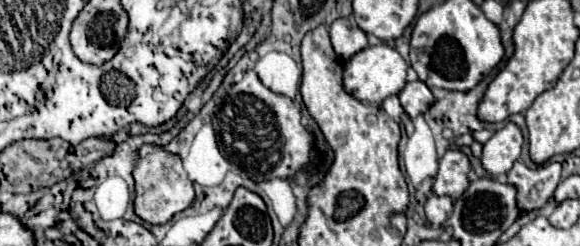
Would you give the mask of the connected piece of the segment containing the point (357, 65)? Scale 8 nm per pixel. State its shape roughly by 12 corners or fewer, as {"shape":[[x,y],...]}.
{"shape":[[369,45],[345,61],[343,87],[381,103],[405,87],[405,59]]}

